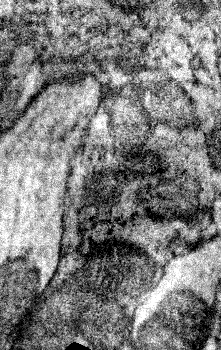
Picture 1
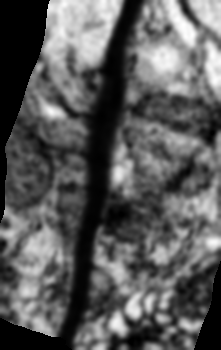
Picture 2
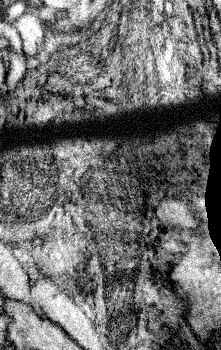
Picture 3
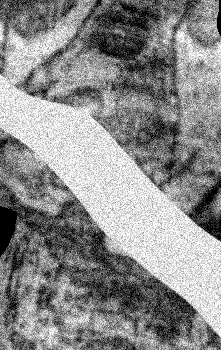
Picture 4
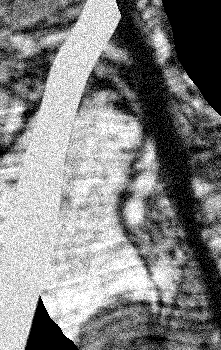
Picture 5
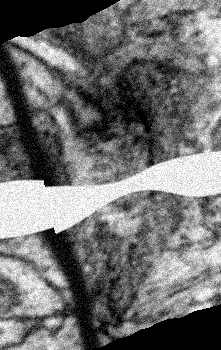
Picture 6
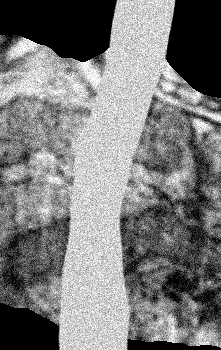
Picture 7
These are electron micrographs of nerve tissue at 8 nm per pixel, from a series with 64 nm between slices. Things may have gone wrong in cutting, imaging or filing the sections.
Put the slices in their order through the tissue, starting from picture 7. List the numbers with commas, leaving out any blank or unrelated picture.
7, 3, 2, 6, 4, 1, 5

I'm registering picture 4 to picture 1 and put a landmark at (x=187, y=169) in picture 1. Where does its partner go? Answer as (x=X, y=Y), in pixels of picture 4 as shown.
(x=22, y=174)

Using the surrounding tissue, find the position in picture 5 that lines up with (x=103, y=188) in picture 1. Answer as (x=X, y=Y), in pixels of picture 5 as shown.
(x=160, y=216)

